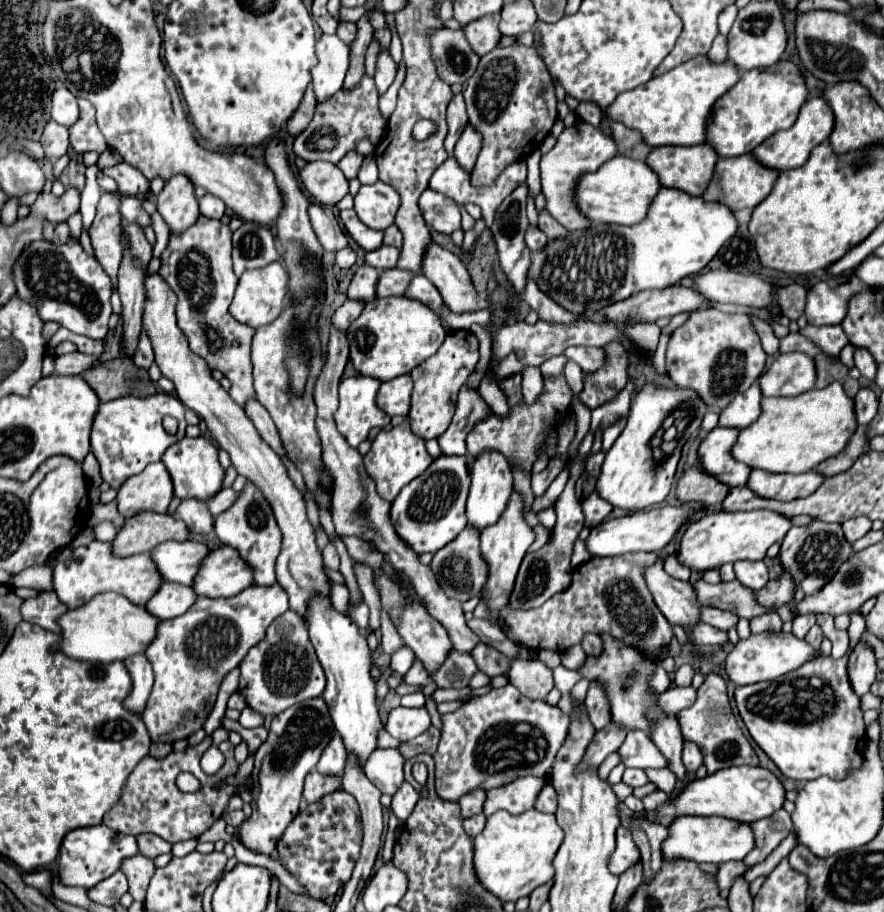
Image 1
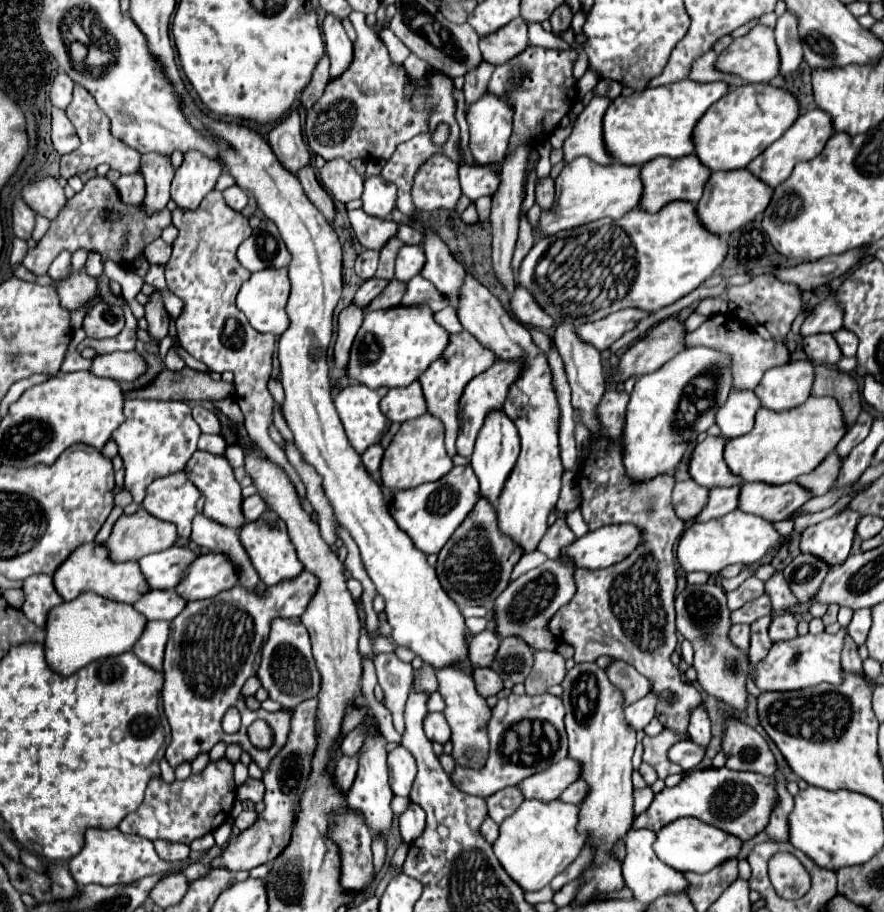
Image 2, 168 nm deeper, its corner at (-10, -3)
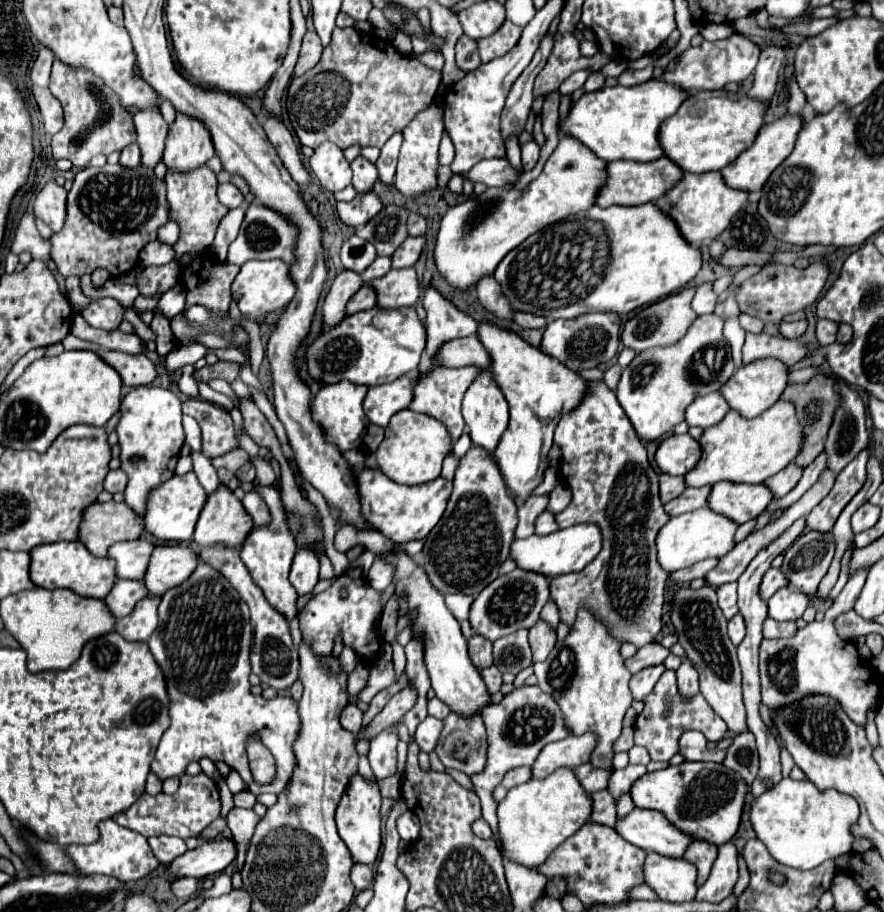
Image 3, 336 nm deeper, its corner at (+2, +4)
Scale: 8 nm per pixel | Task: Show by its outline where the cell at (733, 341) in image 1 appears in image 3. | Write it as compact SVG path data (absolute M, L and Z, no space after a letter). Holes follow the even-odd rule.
M747 334L743 346L743 364L749 364L759 358L779 358L787 366L797 364L805 356L805 346L797 340L787 340L771 334Z

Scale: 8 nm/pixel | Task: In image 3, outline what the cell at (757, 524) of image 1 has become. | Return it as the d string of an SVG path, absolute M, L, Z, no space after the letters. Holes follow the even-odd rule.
M699 508L681 516L671 518L657 536L657 560L667 572L675 572L687 566L693 566L695 562L701 562L705 558L721 558L729 554L735 548L735 532L739 524L733 522L731 518L725 518L723 514L715 514L713 510Z

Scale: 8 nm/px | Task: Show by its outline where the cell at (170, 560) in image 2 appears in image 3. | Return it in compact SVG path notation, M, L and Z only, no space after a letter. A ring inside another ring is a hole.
M147 540L119 542L119 544L111 546L109 558L113 558L117 564L117 568L115 568L117 578L143 580L153 550L155 550L155 544L147 542Z

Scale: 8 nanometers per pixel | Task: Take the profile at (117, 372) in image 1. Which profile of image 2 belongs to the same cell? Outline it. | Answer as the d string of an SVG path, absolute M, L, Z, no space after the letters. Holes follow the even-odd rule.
M183 367L181 371L165 369L149 387L131 391L127 399L159 399L159 401L203 401L233 397L235 383L213 381L207 373Z

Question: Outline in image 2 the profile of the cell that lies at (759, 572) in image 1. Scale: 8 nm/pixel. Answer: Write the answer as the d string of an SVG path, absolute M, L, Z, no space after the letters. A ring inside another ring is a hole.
M777 573L773 575L767 583L765 583L765 589L771 597L771 603L773 603L773 611L775 615L787 615L791 607L795 607L799 601L797 597L791 593L787 581L783 579L783 573Z

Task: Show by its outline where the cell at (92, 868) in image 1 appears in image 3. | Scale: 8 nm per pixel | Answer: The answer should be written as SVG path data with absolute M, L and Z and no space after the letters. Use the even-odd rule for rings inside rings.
M103 820L99 822L99 840L93 844L71 844L65 848L69 860L73 862L73 866L79 870L79 874L107 874L107 876L115 876L121 878L123 882L135 882L147 874L151 874L159 862L157 858L151 854L151 848L147 844L147 838L131 832L129 828L123 828L119 824L115 824L113 820Z

